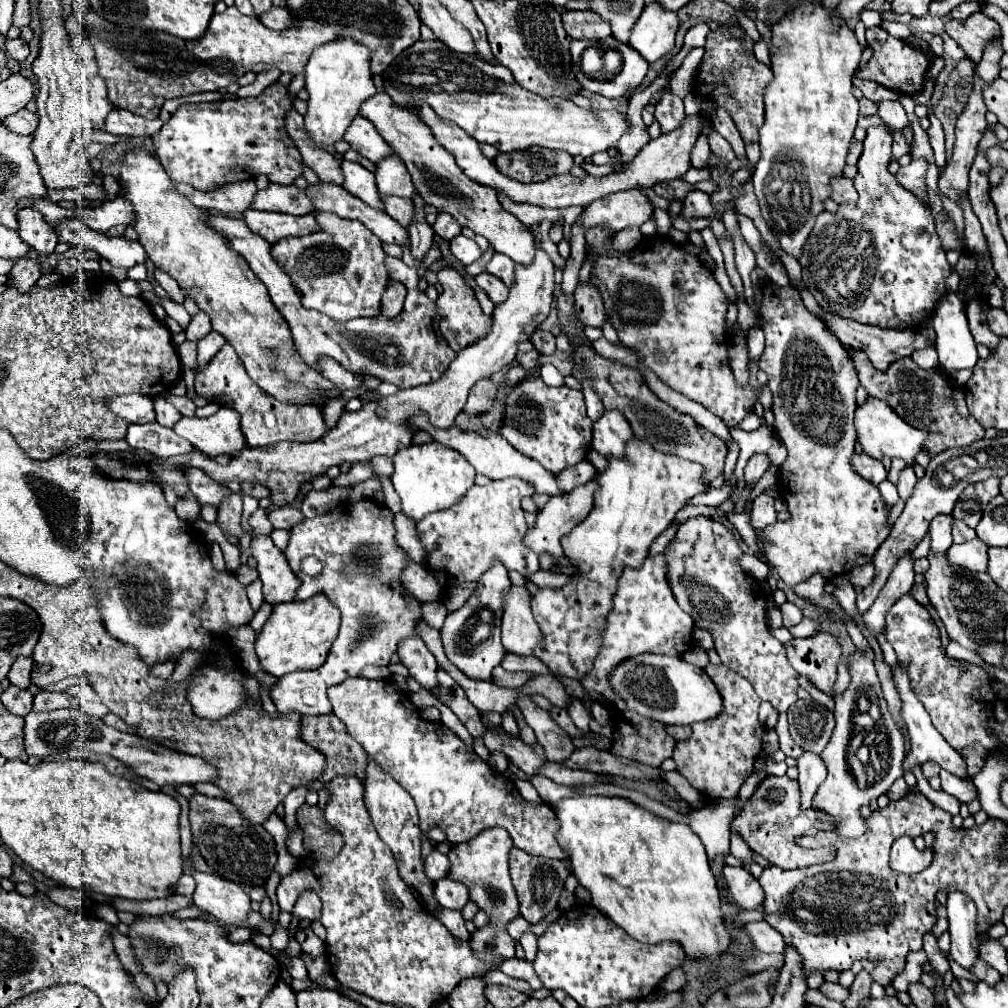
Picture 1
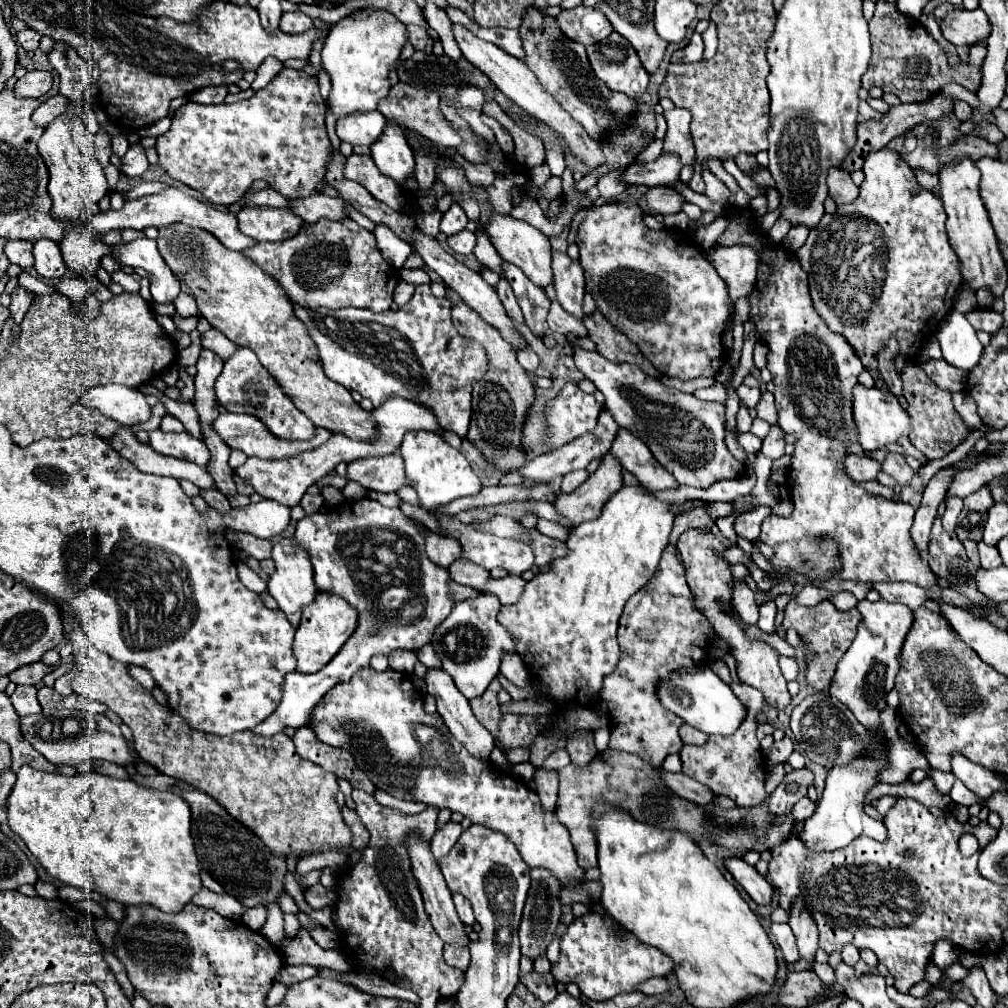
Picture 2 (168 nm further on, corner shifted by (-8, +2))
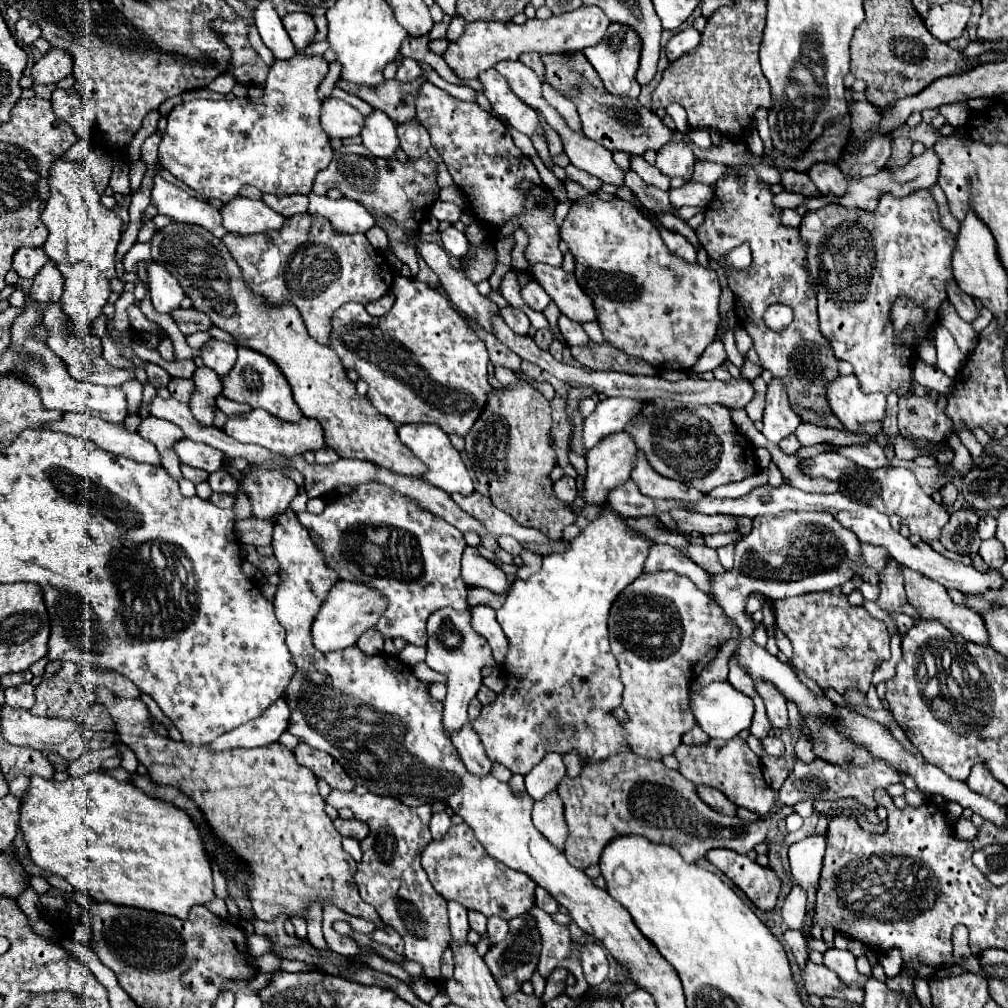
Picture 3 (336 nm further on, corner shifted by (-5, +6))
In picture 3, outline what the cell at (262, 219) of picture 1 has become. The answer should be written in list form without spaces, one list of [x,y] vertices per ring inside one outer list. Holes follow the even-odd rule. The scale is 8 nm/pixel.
[[[236,197],[222,207],[222,225],[230,233],[264,233],[268,229],[284,227],[286,217],[272,211],[264,201]]]

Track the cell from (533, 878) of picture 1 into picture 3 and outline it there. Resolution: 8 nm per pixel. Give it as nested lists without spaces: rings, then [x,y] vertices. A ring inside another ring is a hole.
[[[530,911],[526,915],[518,915],[516,919],[510,919],[508,925],[510,925],[510,931],[506,939],[502,943],[496,943],[496,947],[492,945],[490,951],[484,955],[484,961],[490,973],[494,975],[496,983],[500,985],[504,997],[520,991],[520,985],[532,977],[532,973],[536,971],[536,963],[540,959],[540,951],[542,951],[540,931],[536,931],[536,919],[532,919]]]

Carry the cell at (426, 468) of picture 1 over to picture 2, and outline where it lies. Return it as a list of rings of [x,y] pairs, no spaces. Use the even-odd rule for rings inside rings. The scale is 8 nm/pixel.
[[[433,431],[405,433],[400,451],[402,458],[405,459],[407,479],[413,483],[413,489],[419,493],[421,505],[427,511],[439,505],[447,505],[459,497],[477,495],[481,491],[479,477],[473,473],[469,461],[457,449],[447,445],[439,433]]]

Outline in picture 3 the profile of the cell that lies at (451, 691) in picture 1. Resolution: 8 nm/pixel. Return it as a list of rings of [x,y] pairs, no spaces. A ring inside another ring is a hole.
[[[407,643],[406,646],[400,651],[398,657],[404,663],[414,666],[417,663],[425,661],[426,647],[418,647]]]

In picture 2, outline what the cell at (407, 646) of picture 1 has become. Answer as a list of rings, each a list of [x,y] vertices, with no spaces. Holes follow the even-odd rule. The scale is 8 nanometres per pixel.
[[[429,669],[427,673],[427,693],[431,693],[437,699],[437,713],[441,715],[443,723],[447,725],[447,729],[453,733],[453,737],[477,759],[481,761],[489,761],[491,751],[495,749],[495,739],[493,735],[475,719],[469,701],[463,699],[463,695],[459,695],[459,691],[455,691],[455,687],[451,687],[451,681],[447,679],[447,675],[443,675],[441,669]]]

